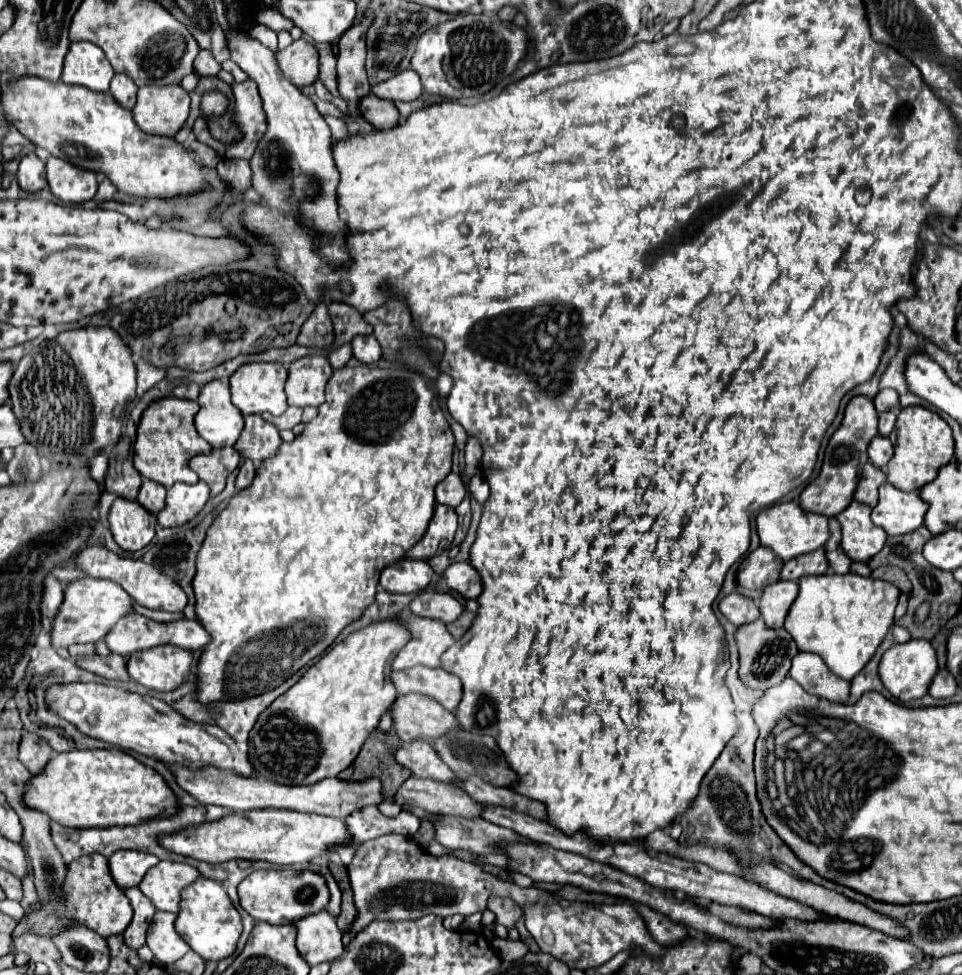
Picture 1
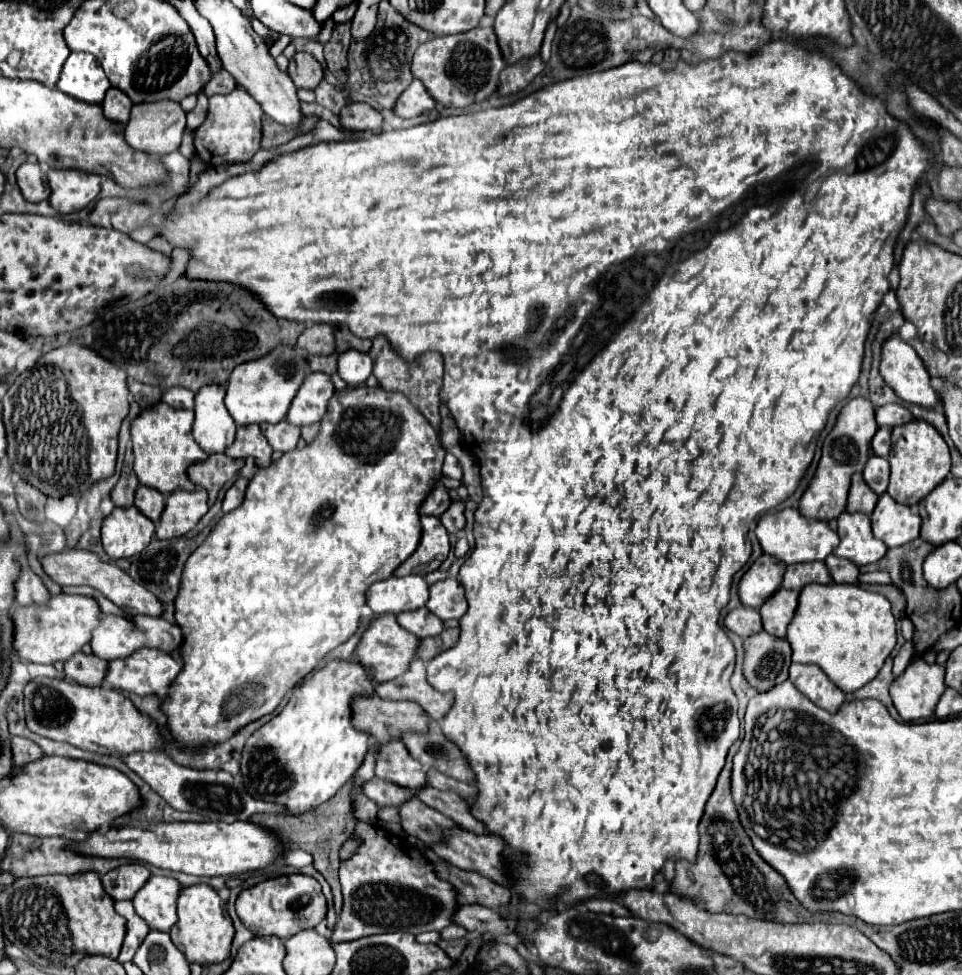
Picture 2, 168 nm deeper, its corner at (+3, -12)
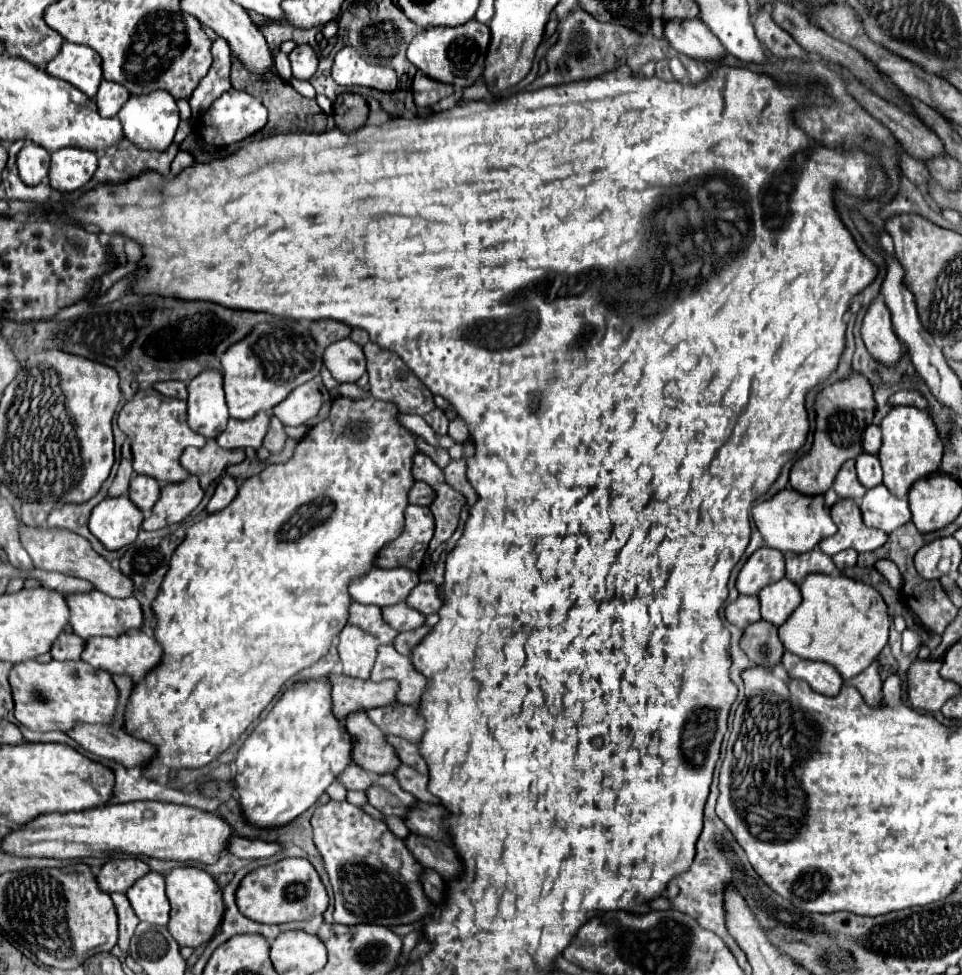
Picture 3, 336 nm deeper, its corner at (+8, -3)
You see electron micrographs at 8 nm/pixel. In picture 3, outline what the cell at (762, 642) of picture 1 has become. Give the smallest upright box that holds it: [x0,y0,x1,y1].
[740,619,784,665]

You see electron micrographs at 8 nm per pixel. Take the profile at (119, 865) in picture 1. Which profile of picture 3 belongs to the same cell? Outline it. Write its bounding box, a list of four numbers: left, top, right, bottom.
[96,857,150,893]

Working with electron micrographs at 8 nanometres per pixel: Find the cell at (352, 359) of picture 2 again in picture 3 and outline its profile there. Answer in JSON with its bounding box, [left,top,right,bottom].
[324,339,366,383]

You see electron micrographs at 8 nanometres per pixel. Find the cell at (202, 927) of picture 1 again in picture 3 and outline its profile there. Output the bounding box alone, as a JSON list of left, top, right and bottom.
[164,867,224,947]

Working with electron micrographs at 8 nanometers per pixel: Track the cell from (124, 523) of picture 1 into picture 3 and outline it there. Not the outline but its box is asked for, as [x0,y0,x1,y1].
[90,495,142,551]

